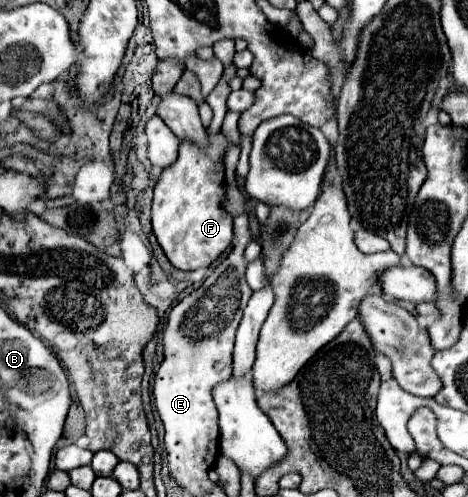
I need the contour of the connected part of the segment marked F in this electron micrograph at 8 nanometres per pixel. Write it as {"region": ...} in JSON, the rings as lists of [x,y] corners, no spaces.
{"region":[[[206,131],[206,135],[208,145],[200,149],[192,141],[180,141],[174,165],[162,169],[154,187],[152,229],[170,263],[182,271],[208,267],[232,243],[232,217],[222,209],[226,197],[224,153],[232,143],[222,131]]]}

